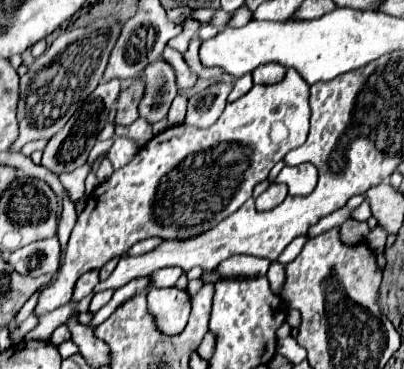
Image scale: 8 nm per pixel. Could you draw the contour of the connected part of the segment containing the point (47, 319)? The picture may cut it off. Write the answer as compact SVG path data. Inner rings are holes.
M92 292L80 302L75 303L74 301L70 301L54 311L42 315L37 327L27 333L25 340L49 340L53 331L59 325L66 324L71 314L82 313L88 310L93 295L94 293Z

